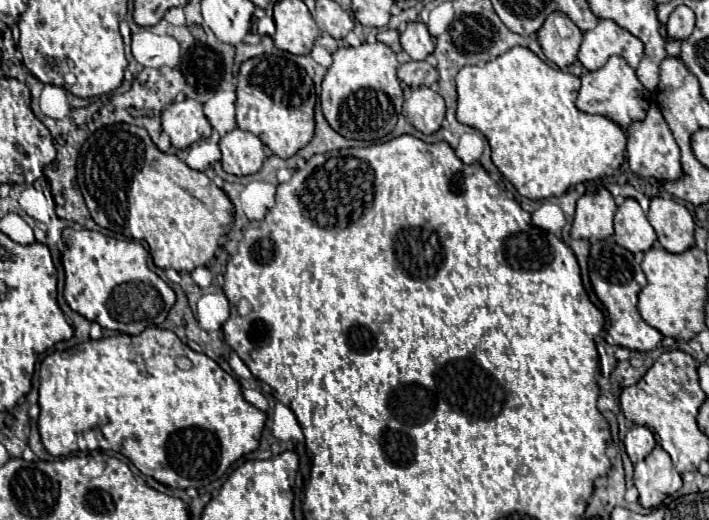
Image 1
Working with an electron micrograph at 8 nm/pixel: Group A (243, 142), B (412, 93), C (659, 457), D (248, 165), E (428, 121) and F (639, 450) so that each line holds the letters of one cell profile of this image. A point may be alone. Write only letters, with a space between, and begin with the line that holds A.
A D
B E
C
F

